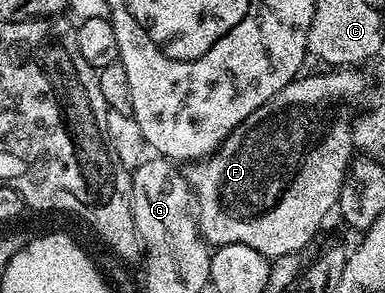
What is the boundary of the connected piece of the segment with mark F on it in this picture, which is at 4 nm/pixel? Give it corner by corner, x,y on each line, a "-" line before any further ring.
329,68
324,72
326,74
307,75
308,73
306,73
296,80
288,82
279,92
275,92
275,96
271,96
271,100
267,100
267,104
255,108
255,112
251,112
251,116
247,116
247,120
240,122
229,133
227,140
223,140
221,147
204,159
205,170
199,171
195,176
192,175
191,182
195,187
195,198
199,203
199,225
202,235
210,247
247,244
251,248
255,248
255,252
259,252
264,258
270,260
282,258
288,254
300,255
301,249
316,236
317,229
324,224
325,217
331,212
334,213
340,200
340,190
343,188
349,172
350,163
355,158
355,130
351,122
349,126
349,110
345,105
352,98
357,98
364,92
365,82
361,79
360,73
362,71
357,68

